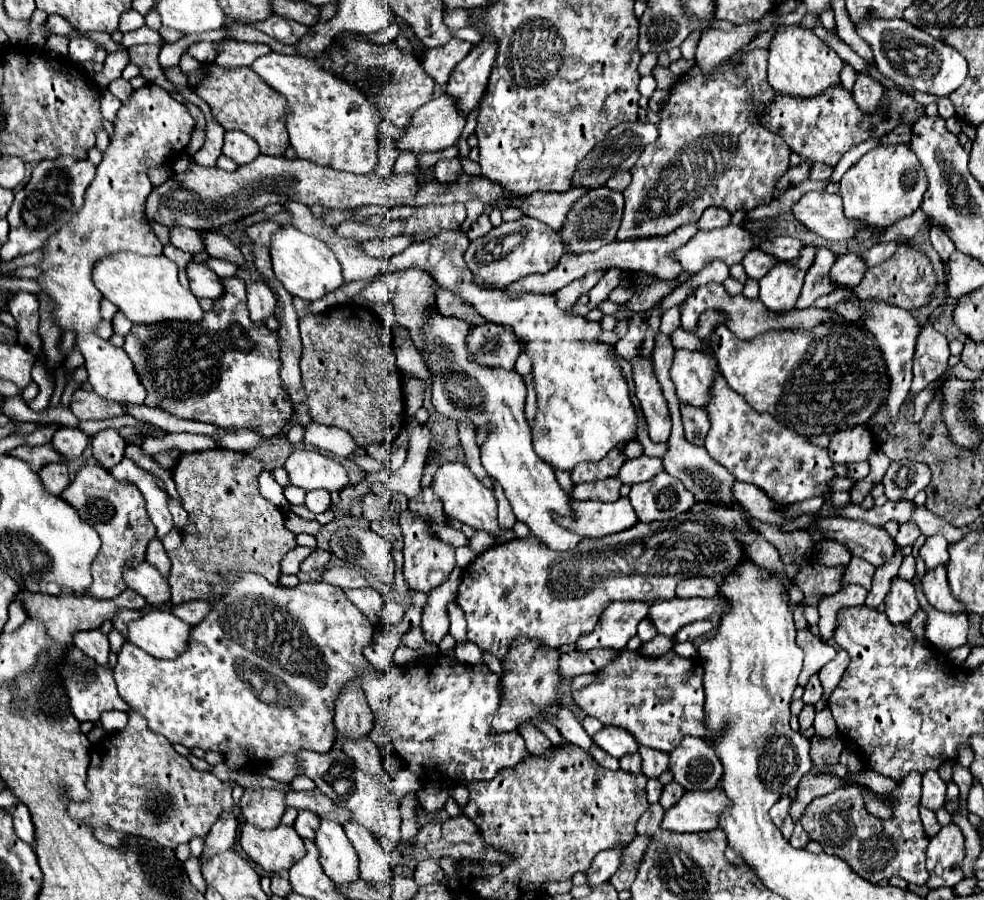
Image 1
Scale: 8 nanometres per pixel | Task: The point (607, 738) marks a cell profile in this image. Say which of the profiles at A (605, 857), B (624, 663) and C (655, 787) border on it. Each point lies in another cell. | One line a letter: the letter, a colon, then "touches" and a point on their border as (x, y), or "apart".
A: apart
B: touches (624, 730)
C: apart

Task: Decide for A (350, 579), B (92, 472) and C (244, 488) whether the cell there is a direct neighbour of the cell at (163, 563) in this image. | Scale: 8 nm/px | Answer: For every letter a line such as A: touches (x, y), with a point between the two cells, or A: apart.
A: apart
B: touches (147, 546)
C: touches (171, 564)

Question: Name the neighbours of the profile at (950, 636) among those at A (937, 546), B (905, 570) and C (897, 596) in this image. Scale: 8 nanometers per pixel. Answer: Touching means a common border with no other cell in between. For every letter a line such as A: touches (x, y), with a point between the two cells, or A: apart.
A: touches (923, 562)
B: touches (915, 569)
C: touches (915, 594)

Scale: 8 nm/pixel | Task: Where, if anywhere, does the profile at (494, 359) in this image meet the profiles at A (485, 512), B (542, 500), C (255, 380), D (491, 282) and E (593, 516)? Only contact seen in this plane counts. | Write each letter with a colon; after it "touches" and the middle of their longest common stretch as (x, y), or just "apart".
A: apart
B: touches (479, 363)
C: apart
D: apart
E: apart

